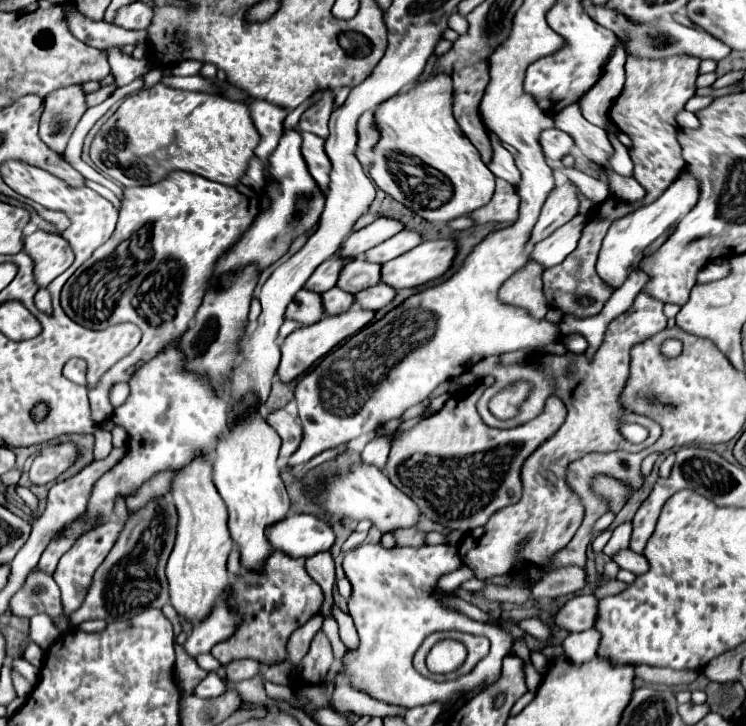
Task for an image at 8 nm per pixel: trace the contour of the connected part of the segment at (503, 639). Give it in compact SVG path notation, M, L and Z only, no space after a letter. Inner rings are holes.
M360 544L344 558L344 572L352 582L352 598L348 600L350 616L354 618L360 648L348 652L340 674L358 690L370 694L392 706L406 710L426 706L428 702L448 704L452 698L458 702L478 686L492 686L500 678L502 658L512 652L512 634L500 624L482 624L442 608L436 602L436 580L462 566L456 546L450 544L424 545L417 549L388 550L382 544ZM438 630L468 630L474 636L488 636L490 654L476 664L476 668L454 682L438 684L420 676L412 666L412 656L424 638Z

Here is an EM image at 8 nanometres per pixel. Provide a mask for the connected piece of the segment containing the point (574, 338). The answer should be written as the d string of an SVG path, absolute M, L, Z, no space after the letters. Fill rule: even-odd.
M570 334L570 336L564 338L564 348L566 350L572 350L572 352L582 352L582 350L588 348L588 342L580 334Z

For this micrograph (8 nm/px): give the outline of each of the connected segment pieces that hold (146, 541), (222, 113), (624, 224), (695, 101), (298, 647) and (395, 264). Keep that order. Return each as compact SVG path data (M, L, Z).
M156 498L156 502L148 502L148 506L130 512L120 538L116 540L116 546L96 570L86 600L70 616L72 626L76 628L80 622L96 618L106 622L128 620L140 614L150 602L154 608L162 608L168 602L168 582L164 568L174 548L176 526L178 514L170 498Z
M162 84L140 90L128 96L112 118L102 126L100 134L90 146L90 158L98 170L122 186L142 186L164 180L172 170L184 170L208 180L236 186L244 176L254 148L258 144L258 132L250 120L250 112L242 102L228 100L224 96L174 90Z
M684 170L656 202L652 202L636 212L630 212L626 218L616 220L610 226L610 230L604 238L604 244L600 248L600 256L598 256L598 264L596 264L600 278L604 278L606 284L618 288L628 278L628 274L634 268L638 268L638 264L644 256L644 250L658 236L662 236L672 224L676 224L680 218L684 218L684 214L688 214L688 210L692 210L692 206L696 206L698 198L700 198L700 182L688 170Z
M696 96L696 98L692 98L692 100L686 104L686 110L698 112L698 110L710 106L710 104L712 104L712 96Z
M316 614L316 618L310 618L304 626L300 626L300 630L292 632L292 638L288 640L288 662L292 664L300 664L300 660L306 656L310 642L314 638L314 634L322 628L324 618L320 614Z
M430 240L412 248L408 254L382 264L382 282L400 288L414 288L442 276L456 256L452 240Z

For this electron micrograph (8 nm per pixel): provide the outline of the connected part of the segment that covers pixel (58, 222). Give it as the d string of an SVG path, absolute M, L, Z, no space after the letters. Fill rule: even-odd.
M28 202L28 206L32 206L46 222L50 222L50 224L54 224L56 226L56 230L58 232L62 232L62 230L66 230L68 228L68 224L70 224L70 220L68 220L68 216L64 214L64 212L56 212L56 210L48 210L48 208L42 208L42 206L38 206L38 204L34 204L34 202Z

